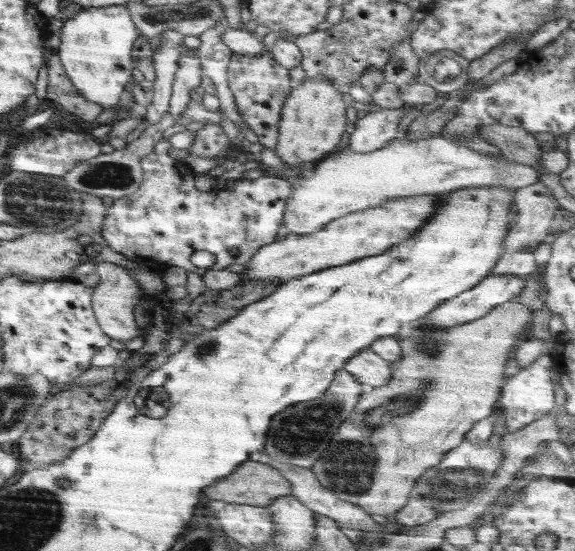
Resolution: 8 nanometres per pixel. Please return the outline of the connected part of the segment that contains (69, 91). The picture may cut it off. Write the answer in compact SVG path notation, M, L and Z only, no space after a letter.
M52 54L48 61L48 80L46 104L54 111L67 111L82 119L82 123L88 124L104 112L102 106L88 101L81 96L74 84L69 80L60 58Z

